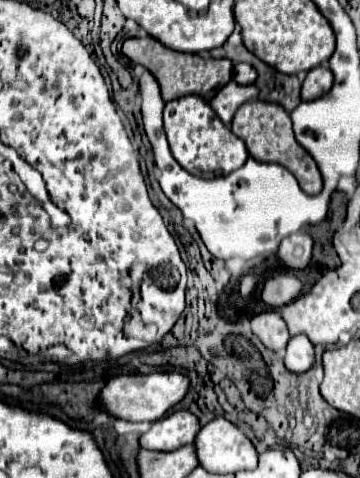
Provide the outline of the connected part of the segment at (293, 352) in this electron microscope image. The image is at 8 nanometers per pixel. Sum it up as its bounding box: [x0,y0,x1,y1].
[284,334,314,374]

